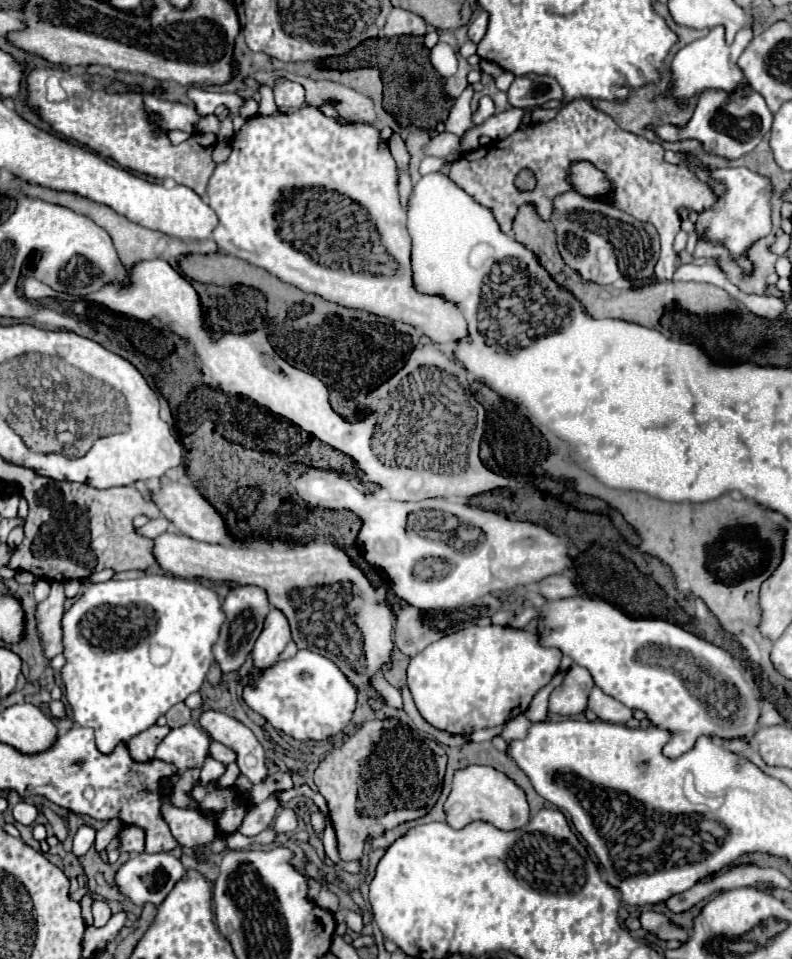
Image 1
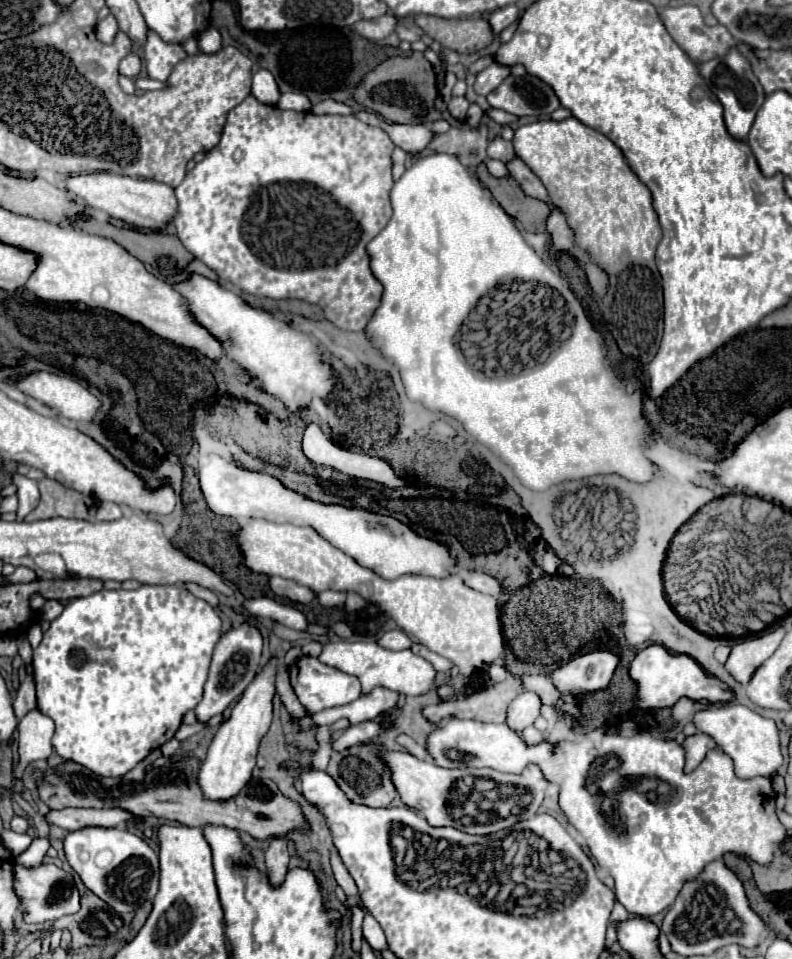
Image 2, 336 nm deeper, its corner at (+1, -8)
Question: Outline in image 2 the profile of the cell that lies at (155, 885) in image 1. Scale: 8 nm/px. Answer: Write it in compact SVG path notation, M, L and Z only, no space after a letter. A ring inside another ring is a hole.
M82 828L70 832L64 838L64 852L84 886L120 914L136 910L142 902L154 900L158 894L158 854L142 838L124 828Z

